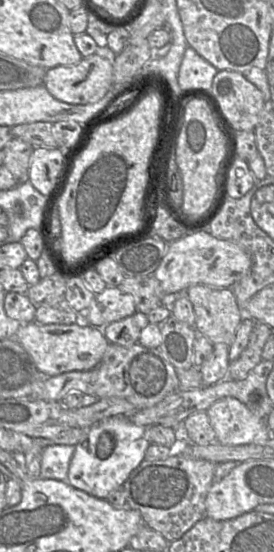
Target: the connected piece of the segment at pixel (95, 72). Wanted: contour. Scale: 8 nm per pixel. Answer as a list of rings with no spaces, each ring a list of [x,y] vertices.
[[[100,50],[99,52],[83,57],[75,65],[59,65],[46,69],[44,86],[47,91],[57,100],[69,104],[89,104],[102,99],[113,85],[112,56]]]

